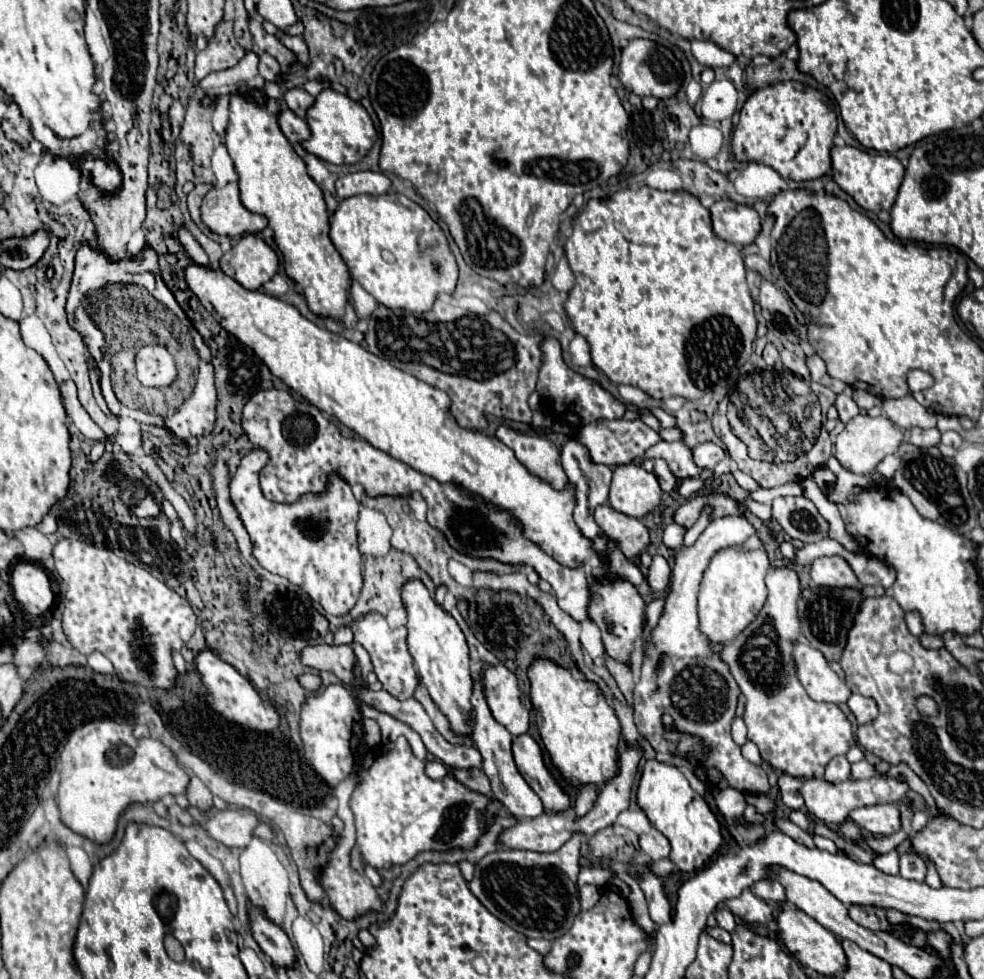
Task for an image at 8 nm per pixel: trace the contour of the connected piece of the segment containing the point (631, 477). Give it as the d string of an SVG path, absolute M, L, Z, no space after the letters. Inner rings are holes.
M627 463L621 465L613 471L613 481L611 481L611 491L609 491L609 501L607 505L613 507L615 511L629 515L629 517L643 517L647 515L651 509L655 509L661 501L661 487L657 483L657 477L653 473L647 473L641 465L635 463Z

